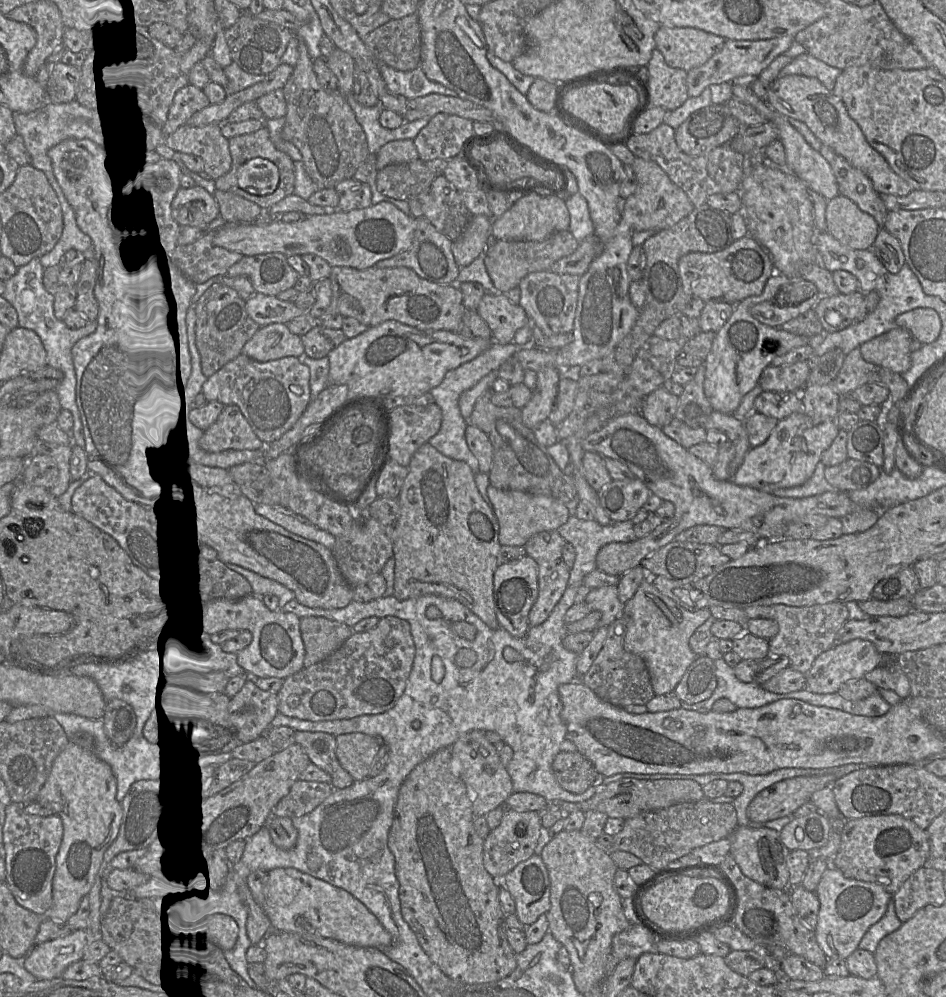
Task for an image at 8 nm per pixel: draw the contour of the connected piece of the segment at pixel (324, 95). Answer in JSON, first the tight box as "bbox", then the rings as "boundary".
{"bbox":[282,40,370,189],"boundary":[[[298,40],[298,60],[282,90],[287,106],[282,138],[300,151],[305,171],[319,189],[335,188],[339,182],[353,178],[370,153],[366,134],[351,106],[341,93],[329,92],[319,84],[313,61],[306,45]]]}

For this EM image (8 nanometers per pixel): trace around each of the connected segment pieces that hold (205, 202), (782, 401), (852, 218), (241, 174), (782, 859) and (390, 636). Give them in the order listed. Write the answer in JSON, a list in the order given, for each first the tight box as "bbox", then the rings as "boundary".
[{"bbox":[171,187,220,226],"boundary":[[[180,187],[171,203],[171,213],[178,225],[201,226],[210,224],[220,216],[213,195],[202,187]]]},{"bbox":[754,391,802,420],"boundary":[[[763,391],[754,401],[754,411],[777,420],[802,411],[799,392]]]},{"bbox":[825,194,881,249],"boundary":[[[841,194],[827,200],[825,218],[827,231],[853,249],[871,249],[881,229],[870,214]]]},{"bbox":[237,158,279,195],"boundary":[[[254,158],[237,169],[238,186],[252,195],[269,195],[279,183],[277,166],[263,158]]]},{"bbox":[730,826,790,890],"boundary":[[[738,826],[730,838],[730,854],[746,877],[769,888],[786,890],[789,887],[787,860],[790,850],[783,844],[779,832],[766,827]]]},{"bbox":[277,616,414,721],"boundary":[[[395,616],[380,618],[373,629],[354,632],[323,661],[285,678],[277,692],[278,712],[302,720],[328,721],[388,711],[405,690],[414,657],[409,623]]]}]

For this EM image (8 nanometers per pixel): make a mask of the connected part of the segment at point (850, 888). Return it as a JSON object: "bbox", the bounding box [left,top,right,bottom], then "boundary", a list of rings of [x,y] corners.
{"bbox":[814,865,893,960],"boundary":[[[831,865],[823,873],[815,893],[820,909],[814,933],[829,960],[846,960],[858,948],[867,930],[883,917],[893,896],[879,884],[846,878]]]}

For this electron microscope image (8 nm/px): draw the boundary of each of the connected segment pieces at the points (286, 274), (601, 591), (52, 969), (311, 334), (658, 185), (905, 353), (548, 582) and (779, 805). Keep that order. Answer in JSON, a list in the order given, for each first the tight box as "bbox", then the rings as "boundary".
[{"bbox":[226,253,300,296],"boundary":[[[281,253],[244,256],[228,269],[226,275],[246,277],[257,293],[270,296],[292,288],[300,276]]]},{"bbox":[585,586,624,627],"boundary":[[[604,586],[591,589],[586,596],[585,603],[590,612],[601,613],[598,627],[608,627],[615,620],[624,616],[624,604],[619,600],[617,586]]]},{"bbox":[25,930,92,980],"boundary":[[[75,930],[65,937],[35,945],[25,958],[25,968],[37,980],[61,978],[70,964],[82,959],[85,947],[92,941],[86,930]]]},{"bbox":[300,322,347,359],"boundary":[[[315,322],[314,326],[300,337],[304,353],[312,359],[327,357],[330,351],[347,339],[342,329],[327,328]]]},{"bbox":[615,157,694,235],"boundary":[[[636,157],[632,167],[637,179],[637,188],[632,195],[626,198],[615,235],[632,235],[636,231],[667,229],[692,212],[694,206],[686,193],[669,179],[656,162]]]},{"bbox":[859,326,912,374],"boundary":[[[896,326],[859,346],[863,358],[875,365],[902,374],[911,367],[912,336]]]},{"bbox":[525,531,570,627],"boundary":[[[543,531],[532,536],[525,544],[526,555],[538,566],[538,596],[533,604],[528,620],[530,627],[535,627],[547,620],[551,612],[563,596],[570,577],[570,569],[562,557],[562,549],[566,541],[555,531]]]},{"bbox":[747,775,834,823],"boundary":[[[834,775],[794,777],[779,781],[760,791],[747,809],[753,822],[765,823],[793,814],[810,801],[814,792],[833,786]]]}]

